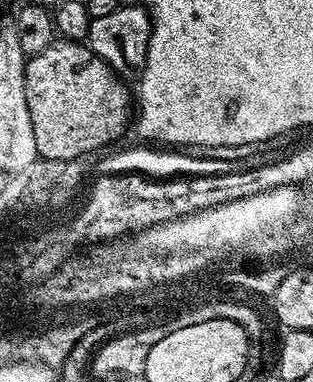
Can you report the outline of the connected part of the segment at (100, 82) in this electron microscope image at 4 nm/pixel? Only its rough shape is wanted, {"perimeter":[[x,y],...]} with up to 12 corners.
{"perimeter":[[77,40],[26,63],[39,158],[111,148],[134,99]]}

